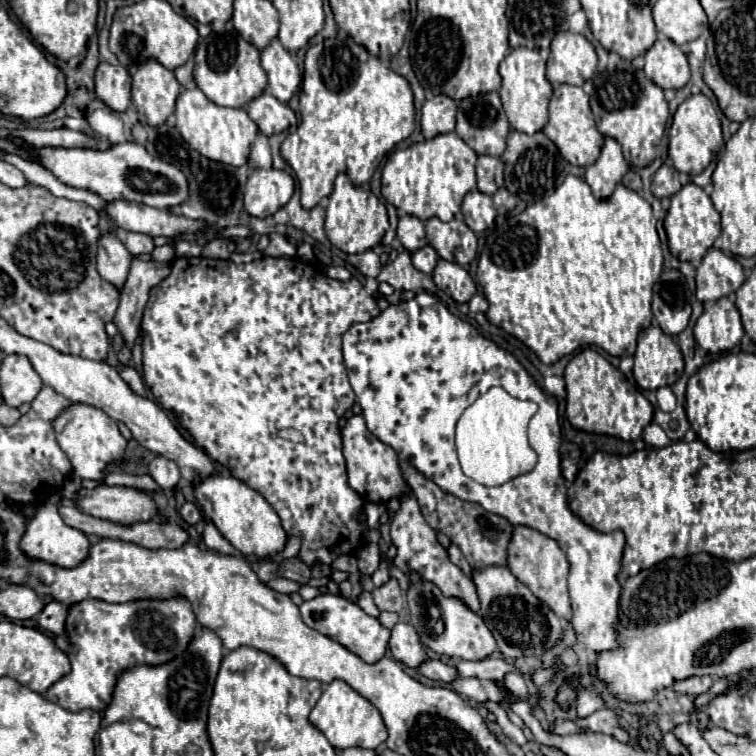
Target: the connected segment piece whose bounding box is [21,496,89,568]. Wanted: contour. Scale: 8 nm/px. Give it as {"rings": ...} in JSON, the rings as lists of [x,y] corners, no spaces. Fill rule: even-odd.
{"rings":[[[53,496],[51,500],[47,500],[37,516],[29,522],[27,526],[27,532],[25,536],[21,538],[21,550],[29,556],[29,558],[35,558],[35,560],[45,560],[49,564],[57,564],[57,566],[63,566],[63,568],[75,568],[77,564],[81,564],[81,560],[85,560],[85,556],[89,554],[89,540],[85,538],[85,534],[81,530],[75,530],[75,528],[69,528],[59,512],[59,502],[57,502],[57,496]]]}

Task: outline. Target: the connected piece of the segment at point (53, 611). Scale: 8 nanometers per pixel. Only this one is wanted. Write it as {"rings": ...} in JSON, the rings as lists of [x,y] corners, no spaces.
{"rings":[[[47,602],[43,606],[43,610],[39,612],[39,626],[45,628],[45,632],[51,632],[51,634],[63,634],[65,632],[65,616],[67,616],[67,606],[61,604],[61,602]]]}

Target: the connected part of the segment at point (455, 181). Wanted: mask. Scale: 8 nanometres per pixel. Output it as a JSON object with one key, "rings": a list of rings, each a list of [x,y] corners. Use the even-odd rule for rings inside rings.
{"rings":[[[455,132],[435,136],[433,140],[389,154],[383,168],[381,192],[403,214],[417,216],[419,220],[437,216],[449,222],[459,214],[463,196],[475,188],[475,160],[477,154]]]}

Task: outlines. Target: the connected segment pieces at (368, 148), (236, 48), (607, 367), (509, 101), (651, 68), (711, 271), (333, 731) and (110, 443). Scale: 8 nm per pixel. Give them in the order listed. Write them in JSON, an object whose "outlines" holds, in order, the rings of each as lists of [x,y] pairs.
{"outlines":[[[[339,32],[335,38],[323,40],[321,54],[319,46],[311,46],[307,50],[302,77],[299,96],[300,122],[296,131],[289,134],[283,142],[280,152],[299,180],[301,206],[309,210],[333,192],[333,180],[341,172],[347,174],[349,180],[357,186],[367,184],[377,164],[395,148],[395,144],[399,144],[413,132],[415,108],[409,82],[403,76],[395,74],[389,66],[385,66],[377,56],[371,56],[345,32]]],[[[213,32],[197,44],[193,78],[211,102],[229,108],[243,108],[267,88],[267,74],[259,64],[259,50],[245,42],[237,32]]],[[[585,348],[571,358],[563,378],[567,388],[565,416],[575,430],[607,434],[625,442],[633,442],[653,420],[653,406],[649,400],[635,386],[629,386],[623,376],[591,348]]],[[[531,48],[511,50],[503,58],[503,62],[499,66],[499,74],[503,78],[503,84],[499,88],[499,96],[501,96],[503,110],[507,114],[509,124],[513,126],[513,130],[525,132],[529,136],[539,132],[549,120],[547,104],[549,104],[549,98],[553,94],[553,88],[545,78],[545,62],[541,60],[539,50],[531,50]]],[[[661,36],[645,54],[645,74],[659,88],[679,90],[689,80],[689,62],[677,44]]],[[[709,248],[697,266],[697,298],[699,302],[713,302],[733,294],[743,284],[743,268],[733,258],[717,248]]],[[[333,680],[325,686],[323,696],[315,704],[315,708],[309,714],[309,722],[319,728],[329,744],[337,750],[359,746],[367,750],[377,750],[387,740],[387,728],[383,724],[383,718],[379,710],[361,694],[357,694],[349,684],[343,680]]],[[[69,404],[53,422],[51,422],[57,442],[61,450],[67,454],[73,472],[79,478],[89,478],[89,480],[101,480],[103,478],[103,468],[107,462],[119,462],[123,460],[127,440],[121,436],[117,422],[109,418],[101,408],[89,406],[89,404]]]]}

